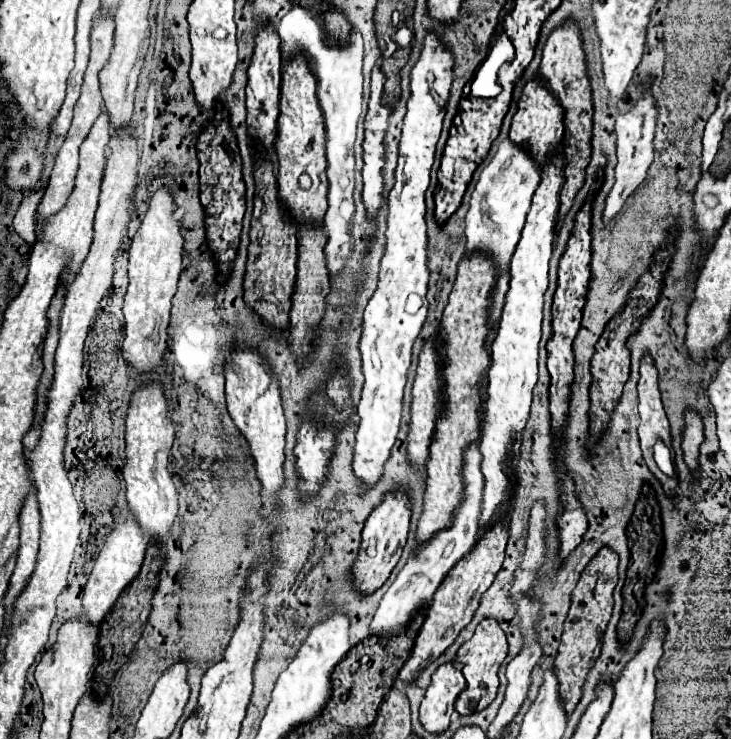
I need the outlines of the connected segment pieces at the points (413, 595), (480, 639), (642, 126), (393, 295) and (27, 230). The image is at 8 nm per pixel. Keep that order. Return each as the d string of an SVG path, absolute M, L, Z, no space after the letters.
M475 439L471 441L471 445L467 445L467 449L463 449L463 501L459 503L459 509L455 509L455 513L451 515L451 525L447 529L441 529L441 533L431 537L431 541L423 541L423 545L419 545L419 549L409 555L405 567L399 571L397 579L383 595L375 619L371 621L373 635L395 635L403 627L407 627L415 611L433 599L433 593L441 585L443 577L475 543L479 531L479 505L483 505L481 461L483 455L479 453L479 439Z
M485 617L473 637L469 641L465 641L459 651L457 651L457 659L455 663L461 665L461 671L463 671L463 677L467 681L467 687L459 693L457 697L457 703L455 703L455 709L457 713L461 715L467 715L471 709L471 703L477 701L477 709L485 709L497 695L497 687L499 687L499 679L497 679L497 671L499 671L499 665L503 663L503 659L507 657L507 639L505 639L505 633L501 631L499 623L493 619L493 617Z
M647 93L643 99L639 99L635 103L635 107L617 117L615 123L615 133L617 133L617 167L615 167L615 185L611 189L611 193L605 199L605 209L603 209L603 223L609 225L609 221L621 211L621 207L625 205L627 197L641 185L641 181L647 175L647 169L653 161L653 133L655 133L655 101L651 97L651 93Z
M427 35L423 45L425 49L421 59L411 71L411 99L407 101L407 115L399 143L395 185L387 195L387 245L379 263L377 289L369 299L363 315L363 335L359 341L365 385L357 407L359 429L353 471L367 485L373 485L379 479L383 463L387 461L395 443L401 419L403 389L411 363L411 347L425 323L429 307L425 297L429 287L425 191L429 187L429 171L445 115L441 101L447 101L449 97L453 57L443 49L435 35Z
M43 189L37 193L31 193L23 199L15 219L13 219L13 227L15 231L27 241L27 243L35 243L35 209L39 205L43 197Z

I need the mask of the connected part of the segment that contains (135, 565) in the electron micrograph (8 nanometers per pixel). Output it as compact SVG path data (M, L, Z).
M127 519L125 523L121 523L113 529L113 533L107 537L99 557L95 559L93 571L83 589L83 609L85 609L85 619L89 623L93 623L93 625L101 623L101 617L105 617L113 609L113 605L115 605L117 597L123 593L123 589L139 575L139 569L141 569L141 563L145 557L145 549L147 549L147 541L143 537L141 527L133 519Z

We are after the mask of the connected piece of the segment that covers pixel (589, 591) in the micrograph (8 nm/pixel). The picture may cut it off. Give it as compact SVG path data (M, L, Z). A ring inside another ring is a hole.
M601 547L601 551L581 571L579 583L571 593L571 607L569 607L569 615L563 623L559 655L555 657L555 673L561 683L561 699L565 703L567 713L571 713L581 699L581 687L583 687L587 671L591 667L593 651L597 645L601 645L603 631L611 617L613 589L617 585L617 565L619 565L617 553L609 547Z

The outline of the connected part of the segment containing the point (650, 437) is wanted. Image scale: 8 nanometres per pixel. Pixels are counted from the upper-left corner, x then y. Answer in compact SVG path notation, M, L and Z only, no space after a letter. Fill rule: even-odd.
M649 353L643 355L641 365L639 365L639 383L637 383L637 391L639 391L639 441L641 441L641 451L645 457L647 467L655 473L655 477L663 483L665 491L673 491L675 481L671 477L667 477L655 463L653 459L653 445L657 441L657 437L661 437L665 441L665 445L671 445L671 437L669 437L669 421L665 417L663 411L663 403L661 403L661 393L659 393L659 375L657 375L657 367L655 361Z

